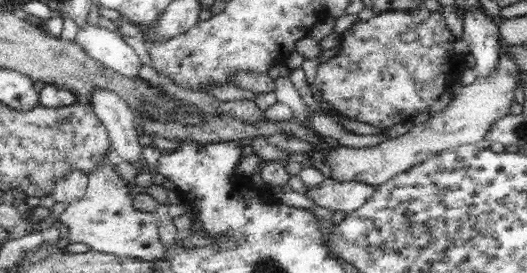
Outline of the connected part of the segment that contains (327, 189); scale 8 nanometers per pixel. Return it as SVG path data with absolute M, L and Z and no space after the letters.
M328 177L321 185L310 187L307 192L314 204L350 214L362 207L374 191L375 188L369 184L356 181L339 183Z

